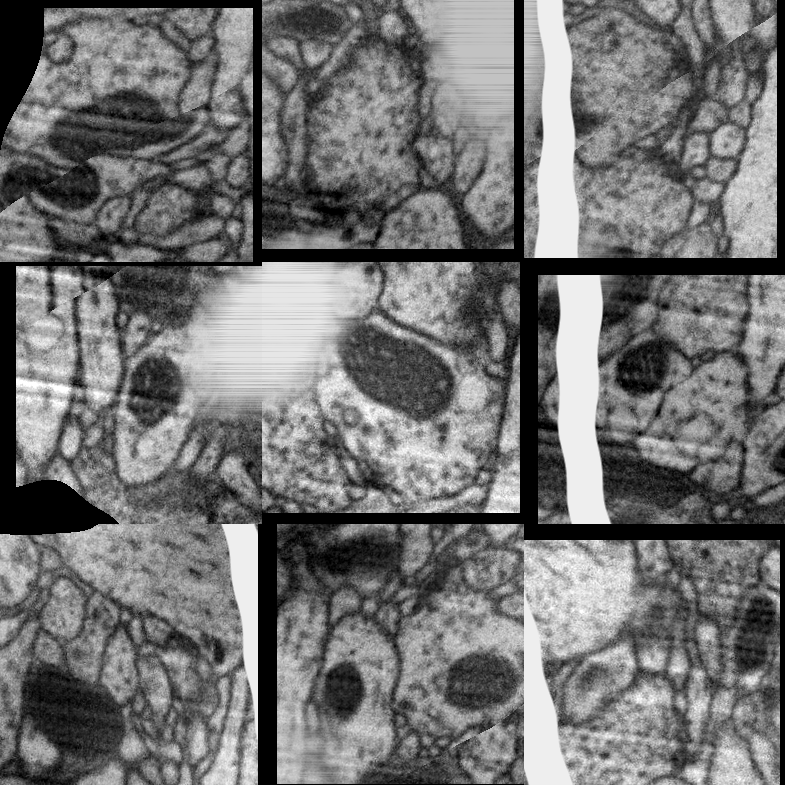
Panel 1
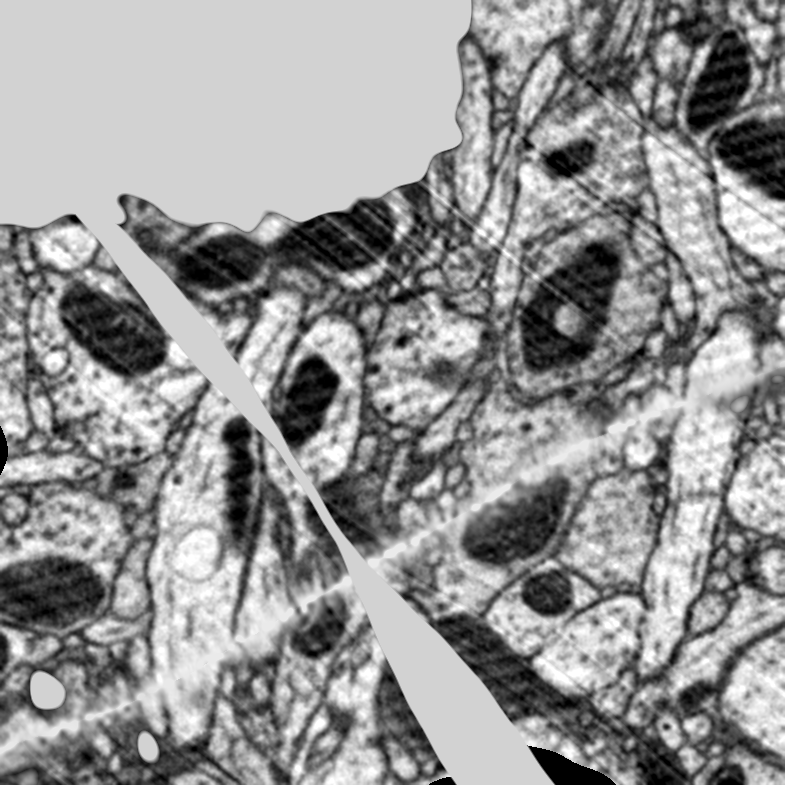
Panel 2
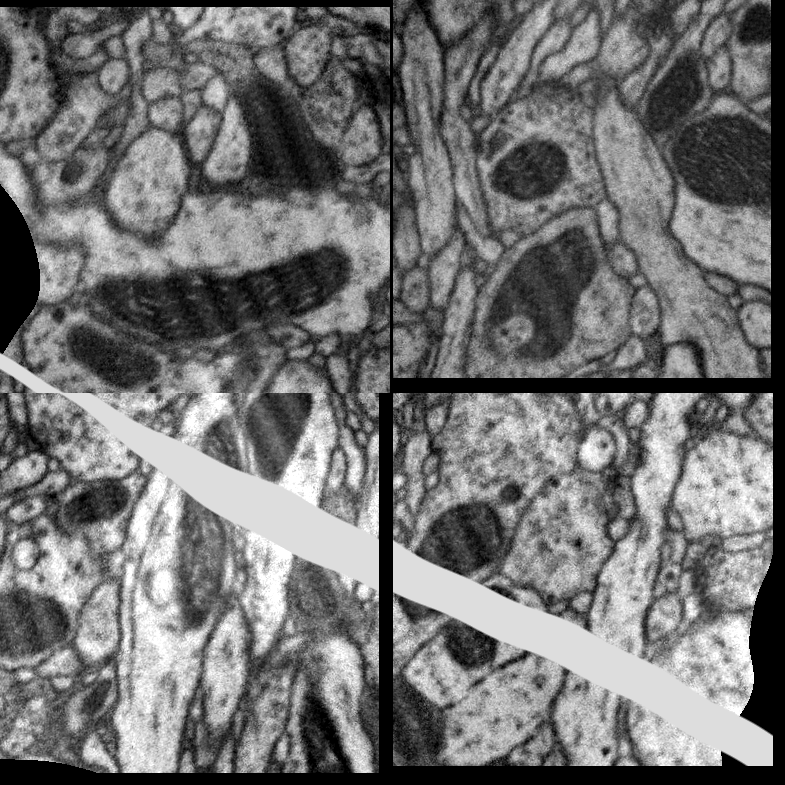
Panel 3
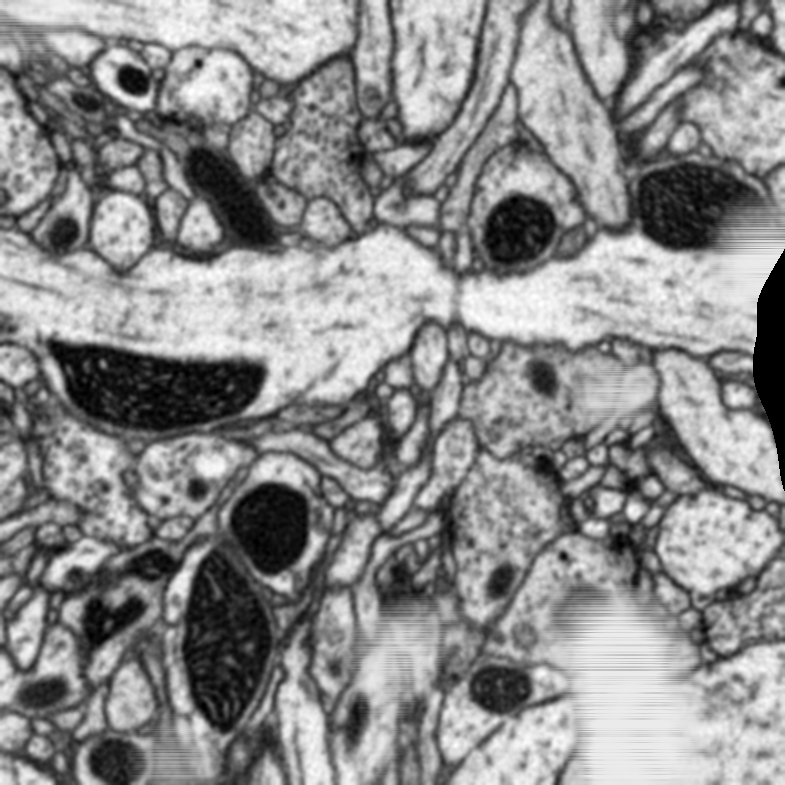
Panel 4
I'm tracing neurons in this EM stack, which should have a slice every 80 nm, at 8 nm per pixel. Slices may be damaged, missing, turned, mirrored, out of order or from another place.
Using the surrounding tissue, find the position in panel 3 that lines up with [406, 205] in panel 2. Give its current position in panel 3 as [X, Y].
[375, 241]

